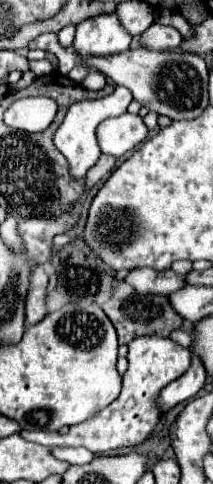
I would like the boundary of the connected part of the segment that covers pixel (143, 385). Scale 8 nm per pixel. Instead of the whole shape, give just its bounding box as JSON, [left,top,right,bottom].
[21,335,191,455]

